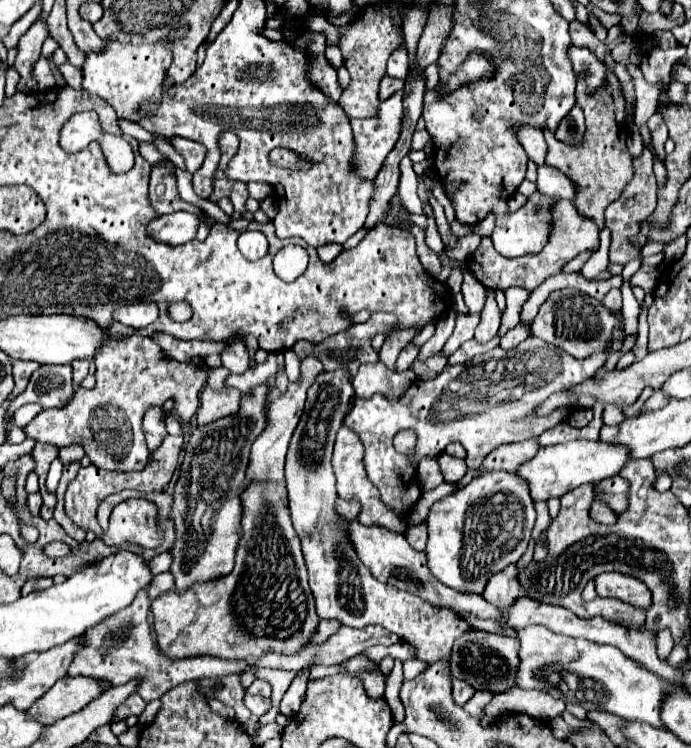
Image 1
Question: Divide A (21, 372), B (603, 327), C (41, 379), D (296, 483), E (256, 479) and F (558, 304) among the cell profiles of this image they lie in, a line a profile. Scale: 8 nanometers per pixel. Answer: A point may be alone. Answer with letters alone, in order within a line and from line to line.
A
B F
C
D
E

